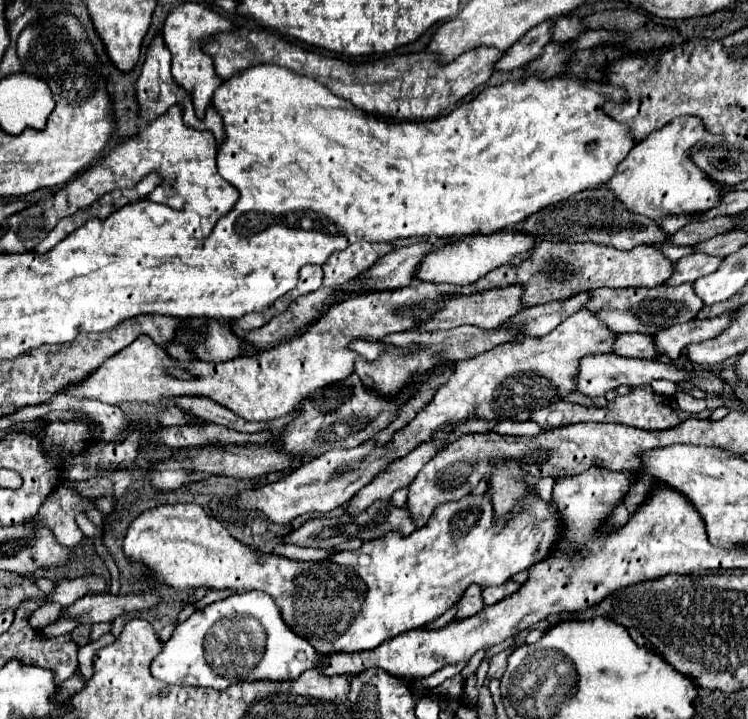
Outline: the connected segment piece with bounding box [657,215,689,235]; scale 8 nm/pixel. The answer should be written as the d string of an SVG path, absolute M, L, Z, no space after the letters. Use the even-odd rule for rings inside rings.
M665 217L665 219L659 219L657 221L661 227L665 227L665 231L669 233L669 235L673 235L675 231L679 231L685 223L689 223L689 219L687 217Z

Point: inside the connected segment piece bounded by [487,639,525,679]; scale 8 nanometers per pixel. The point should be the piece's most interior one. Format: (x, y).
(498, 665)

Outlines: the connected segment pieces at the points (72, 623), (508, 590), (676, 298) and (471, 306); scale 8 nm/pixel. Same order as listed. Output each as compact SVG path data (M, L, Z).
M59 619L53 624L40 629L39 632L45 637L59 637L72 632L78 625L77 619Z
M507 581L503 585L493 585L493 587L485 587L483 589L483 601L485 605L493 605L493 603L499 603L501 599L513 595L521 585L515 583L515 581Z
M685 283L679 287L671 285L661 285L661 287L623 287L623 289L595 289L593 299L585 305L601 321L609 325L615 333L659 333L661 329L667 329L677 323L685 323L697 317L697 313L705 307L705 303L697 297L693 283Z
M501 287L501 289L491 289L485 293L475 293L475 295L457 295L457 297L445 297L441 299L441 309L437 311L437 317L433 321L425 321L421 325L423 331L433 331L433 329L453 329L459 325L477 325L481 329L495 329L509 317L517 315L521 307L521 289L519 287Z

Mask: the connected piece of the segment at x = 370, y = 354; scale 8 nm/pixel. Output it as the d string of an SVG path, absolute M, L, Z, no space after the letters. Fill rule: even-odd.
M361 339L351 341L349 347L351 347L353 351L357 351L357 353L359 353L363 359L367 359L367 361L377 359L377 357L383 353L383 349L387 349L387 345L381 343L381 341L361 341Z

